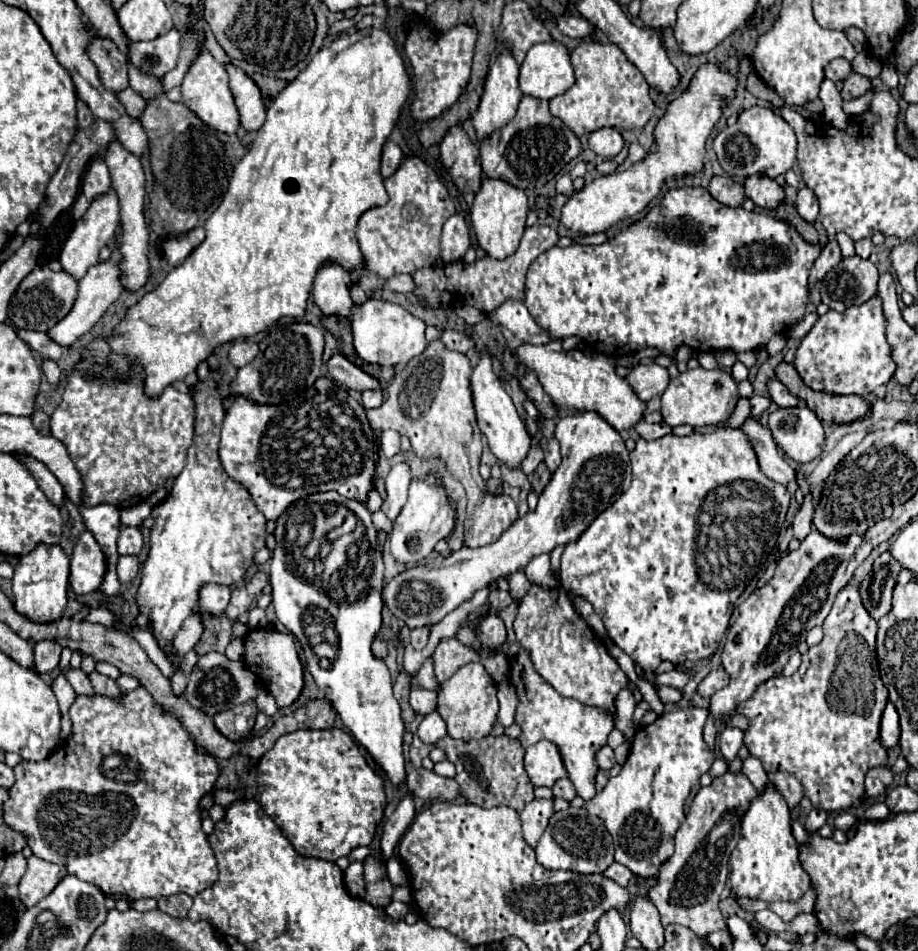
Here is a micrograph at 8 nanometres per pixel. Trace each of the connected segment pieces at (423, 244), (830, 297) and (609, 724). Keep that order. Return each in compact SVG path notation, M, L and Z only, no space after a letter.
M405 157L399 169L385 179L389 203L365 211L357 225L357 241L365 257L365 267L389 279L399 273L415 273L431 267L439 255L439 235L443 223L455 213L448 190L437 172L419 157Z
M845 257L821 279L821 301L835 311L863 305L877 293L877 267L869 259Z
M523 651L511 657L509 681L515 687L519 699L515 723L521 727L521 745L527 747L541 739L555 743L563 757L563 765L569 773L569 779L577 789L577 795L585 801L591 799L595 795L595 773L599 771L595 755L607 743L607 735L613 729L613 719L601 709L591 709L575 699L561 697L555 689L551 689L551 685L547 685L547 681L543 681L535 673L531 659Z

